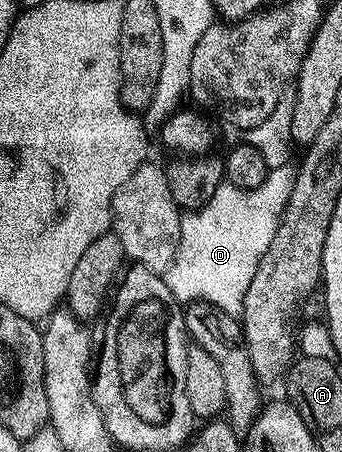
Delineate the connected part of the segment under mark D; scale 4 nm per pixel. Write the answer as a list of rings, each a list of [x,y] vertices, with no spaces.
[[[291,164],[268,170],[267,179],[252,190],[237,188],[232,182],[224,181],[223,185],[217,188],[217,192],[209,196],[205,205],[180,217],[179,247],[170,268],[165,271],[167,287],[179,303],[208,302],[221,308],[221,312],[242,315],[245,292],[249,292],[253,272],[257,272],[257,264],[261,264],[261,256],[265,256],[269,243],[273,240],[273,232],[277,232],[283,218],[283,209],[289,204],[295,172],[296,167]]]

